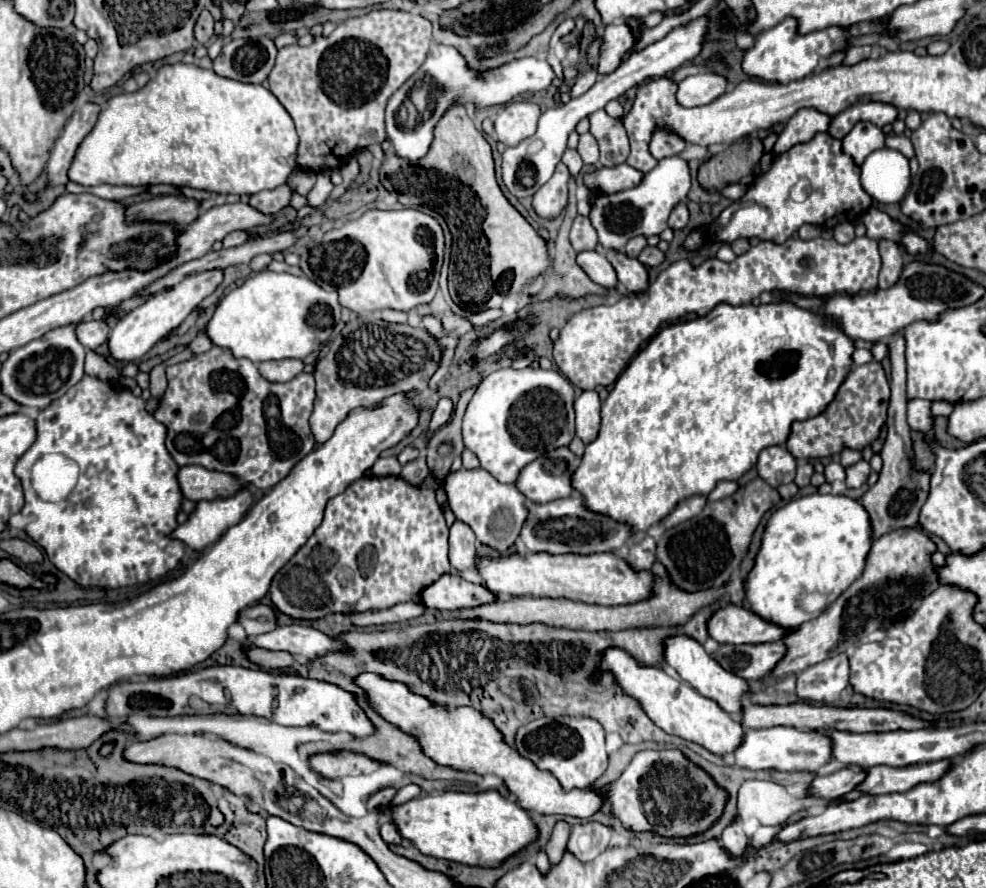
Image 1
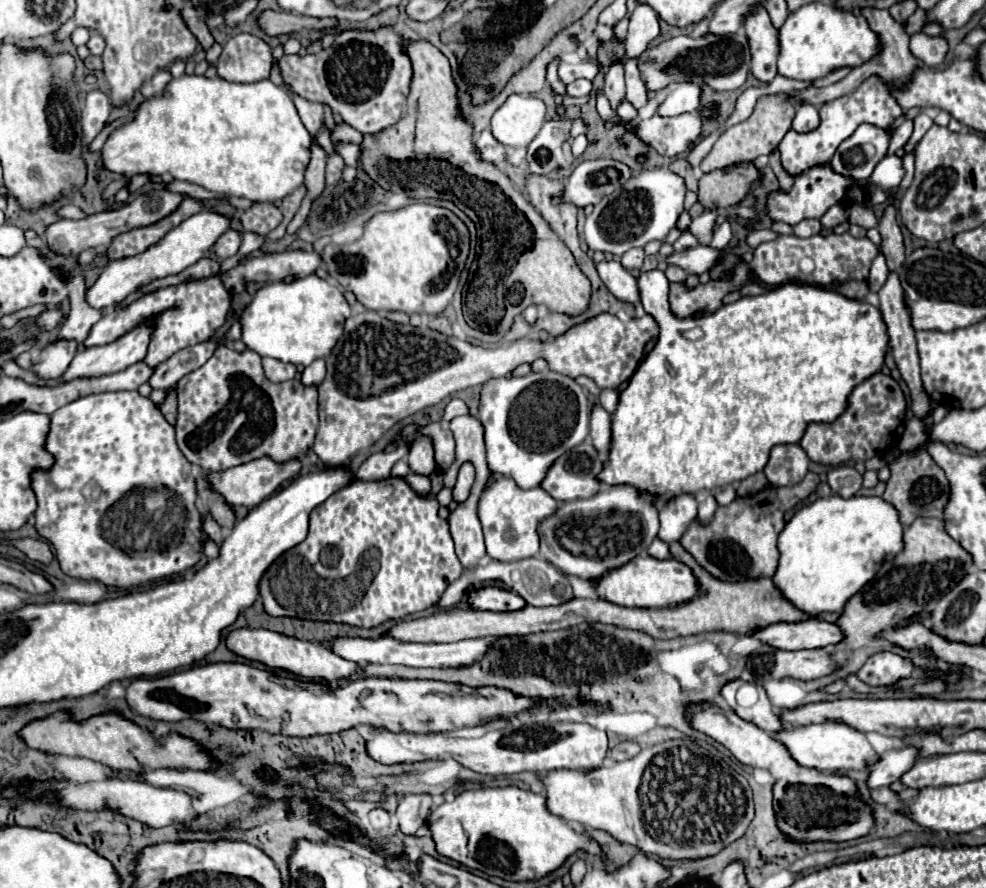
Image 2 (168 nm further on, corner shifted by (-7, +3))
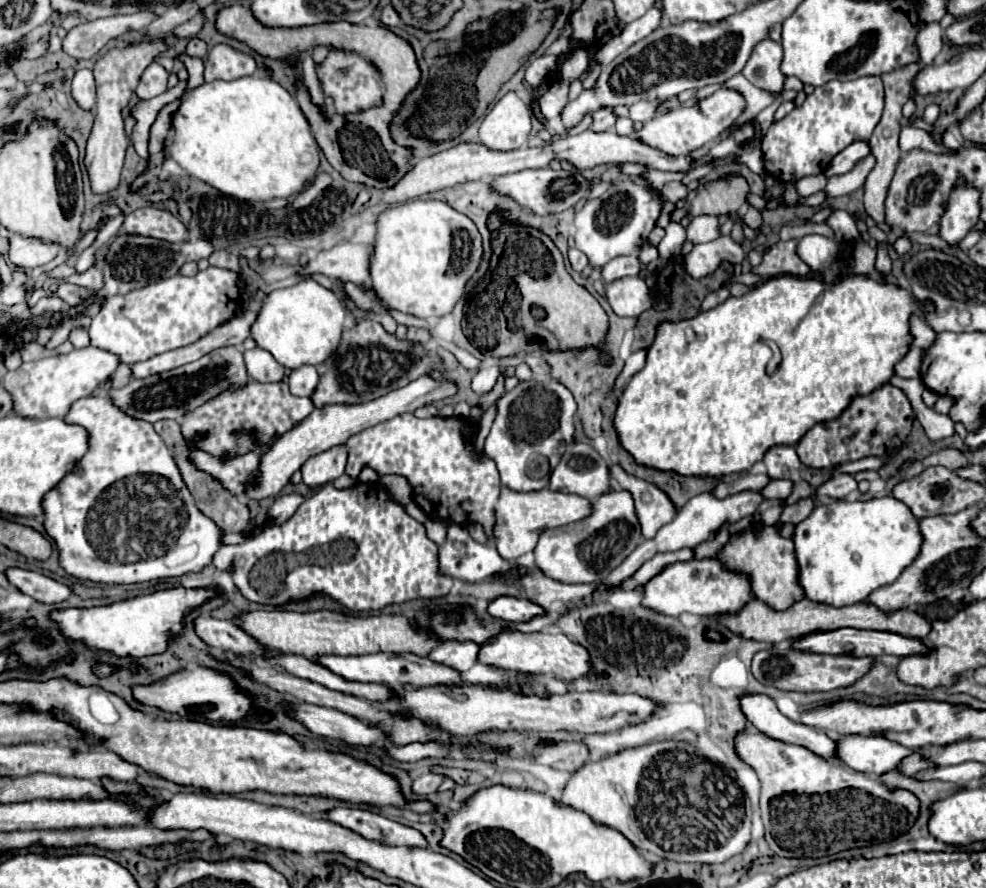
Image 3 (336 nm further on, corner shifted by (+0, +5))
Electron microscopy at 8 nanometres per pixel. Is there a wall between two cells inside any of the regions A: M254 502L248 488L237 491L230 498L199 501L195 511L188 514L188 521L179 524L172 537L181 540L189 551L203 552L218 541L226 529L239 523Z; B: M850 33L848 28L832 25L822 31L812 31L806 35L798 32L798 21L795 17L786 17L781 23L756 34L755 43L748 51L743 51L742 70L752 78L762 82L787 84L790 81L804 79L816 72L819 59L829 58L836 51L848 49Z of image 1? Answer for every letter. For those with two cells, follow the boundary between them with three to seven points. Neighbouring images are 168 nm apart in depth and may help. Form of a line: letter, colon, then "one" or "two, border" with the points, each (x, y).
A: one
B: one

